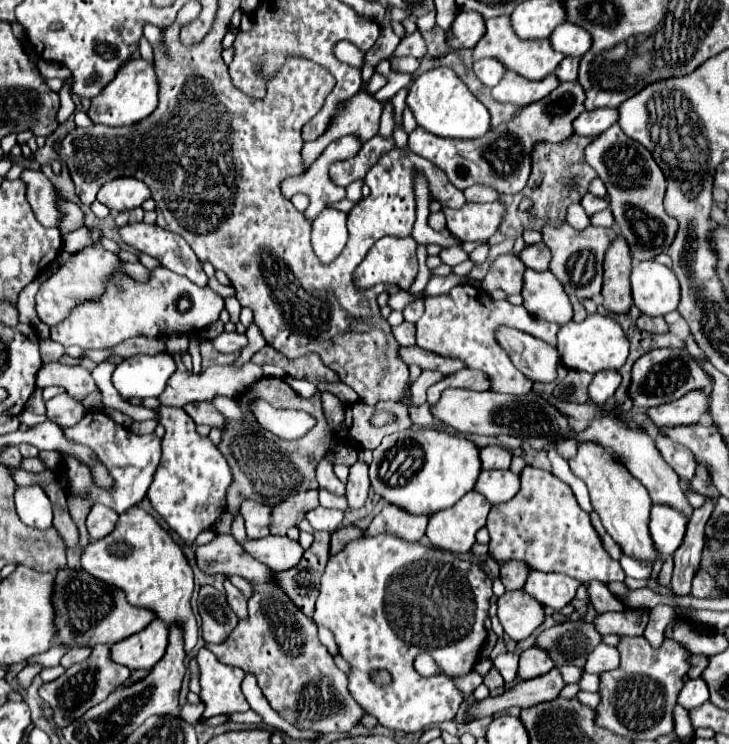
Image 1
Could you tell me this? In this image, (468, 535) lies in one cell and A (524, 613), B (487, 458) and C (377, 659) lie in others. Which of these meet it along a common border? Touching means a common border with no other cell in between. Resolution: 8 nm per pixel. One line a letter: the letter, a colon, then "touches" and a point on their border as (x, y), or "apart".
A: apart
B: apart
C: touches (442, 549)

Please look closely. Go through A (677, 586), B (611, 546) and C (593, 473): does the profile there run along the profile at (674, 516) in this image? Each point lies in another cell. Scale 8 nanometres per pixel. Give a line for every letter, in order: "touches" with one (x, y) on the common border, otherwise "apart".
A: touches (683, 537)
B: apart
C: touches (650, 532)

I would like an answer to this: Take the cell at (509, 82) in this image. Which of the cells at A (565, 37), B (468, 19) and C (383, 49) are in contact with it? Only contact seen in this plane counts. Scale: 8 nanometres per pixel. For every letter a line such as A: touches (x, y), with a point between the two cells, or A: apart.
A: apart
B: apart
C: apart

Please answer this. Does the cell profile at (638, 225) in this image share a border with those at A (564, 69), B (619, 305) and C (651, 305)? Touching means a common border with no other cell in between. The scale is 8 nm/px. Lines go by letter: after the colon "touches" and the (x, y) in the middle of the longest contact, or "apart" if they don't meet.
A: apart
B: touches (627, 246)
C: touches (643, 260)

